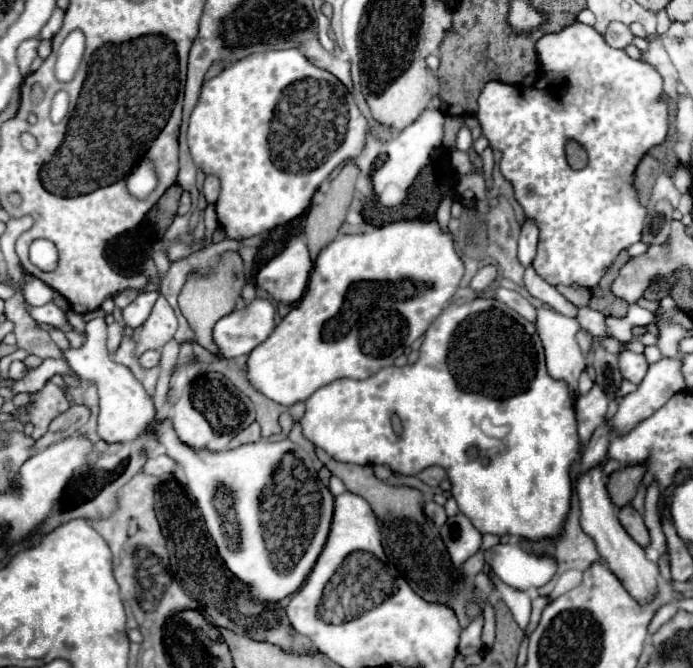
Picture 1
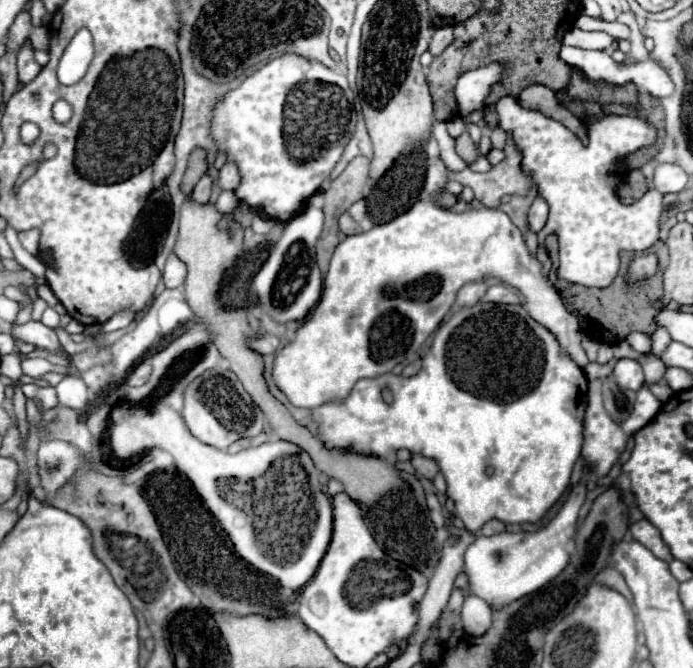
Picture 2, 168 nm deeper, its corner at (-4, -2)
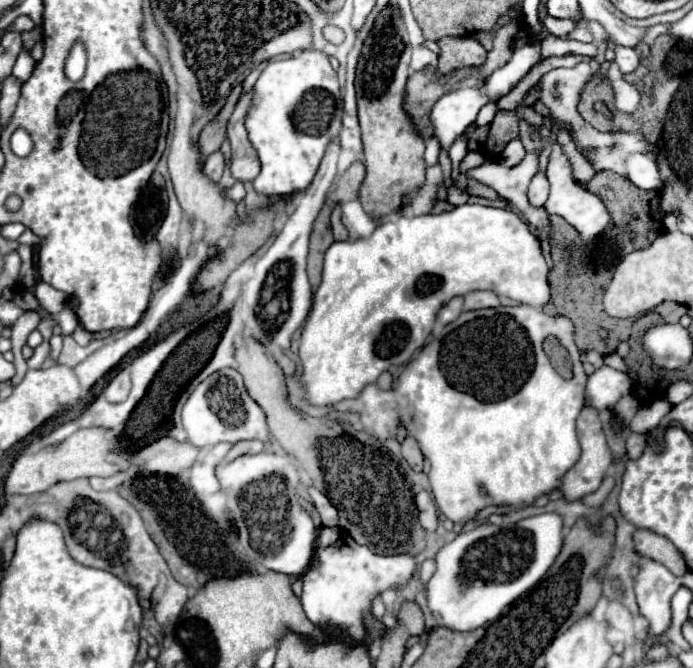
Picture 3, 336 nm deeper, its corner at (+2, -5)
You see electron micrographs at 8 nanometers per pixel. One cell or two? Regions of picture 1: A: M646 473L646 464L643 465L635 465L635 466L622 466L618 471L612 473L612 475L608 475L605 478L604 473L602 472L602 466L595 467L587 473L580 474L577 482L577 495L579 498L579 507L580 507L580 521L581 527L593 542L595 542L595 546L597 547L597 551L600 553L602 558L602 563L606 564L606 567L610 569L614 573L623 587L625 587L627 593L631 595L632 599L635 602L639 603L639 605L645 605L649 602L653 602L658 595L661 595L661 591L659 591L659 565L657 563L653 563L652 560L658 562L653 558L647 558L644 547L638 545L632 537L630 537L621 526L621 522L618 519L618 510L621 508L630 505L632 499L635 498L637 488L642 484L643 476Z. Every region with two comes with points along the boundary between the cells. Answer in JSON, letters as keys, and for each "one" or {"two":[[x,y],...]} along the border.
{"A":{"two":[[606,478],[606,492],[610,501],[618,509]]}}

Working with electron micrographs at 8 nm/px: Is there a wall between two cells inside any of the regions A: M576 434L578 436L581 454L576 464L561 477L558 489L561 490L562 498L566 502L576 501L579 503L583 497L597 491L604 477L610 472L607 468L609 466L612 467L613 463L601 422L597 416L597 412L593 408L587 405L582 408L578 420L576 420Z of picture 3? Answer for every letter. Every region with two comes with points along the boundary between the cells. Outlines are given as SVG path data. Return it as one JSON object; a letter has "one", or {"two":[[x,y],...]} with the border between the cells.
{"A":"one"}

